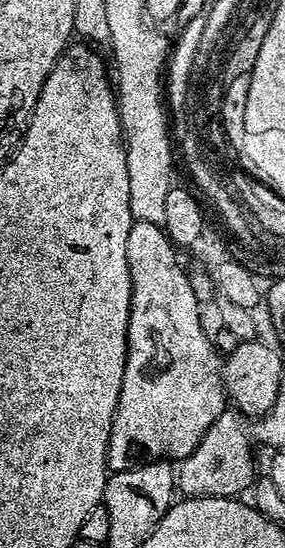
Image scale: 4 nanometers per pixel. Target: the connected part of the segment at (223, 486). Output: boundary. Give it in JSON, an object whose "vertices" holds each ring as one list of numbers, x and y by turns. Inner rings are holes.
{"vertices":[[232,407,225,409,222,415,218,415,218,419,214,419,214,423,210,423,210,431,202,435,202,443,198,443,190,456,179,462,178,489,185,498,239,498,240,492,248,484,248,488,253,484,252,437,248,434,247,424,249,425,249,422,244,414]]}

